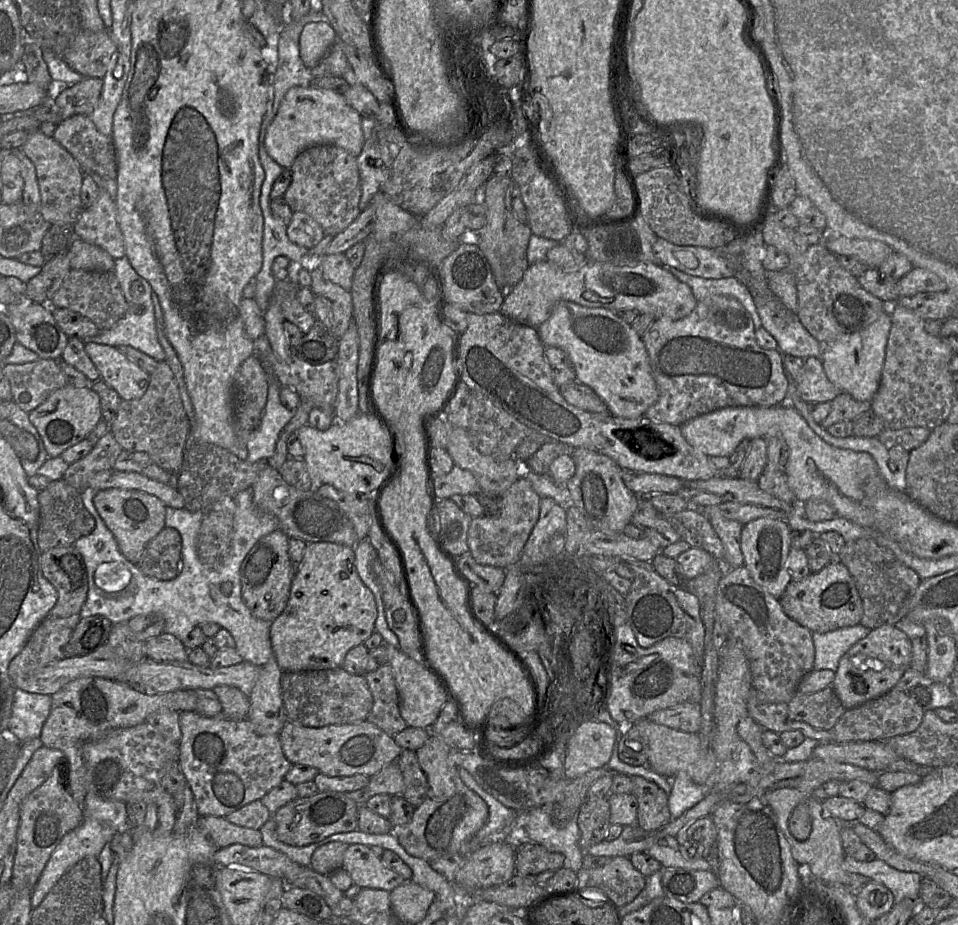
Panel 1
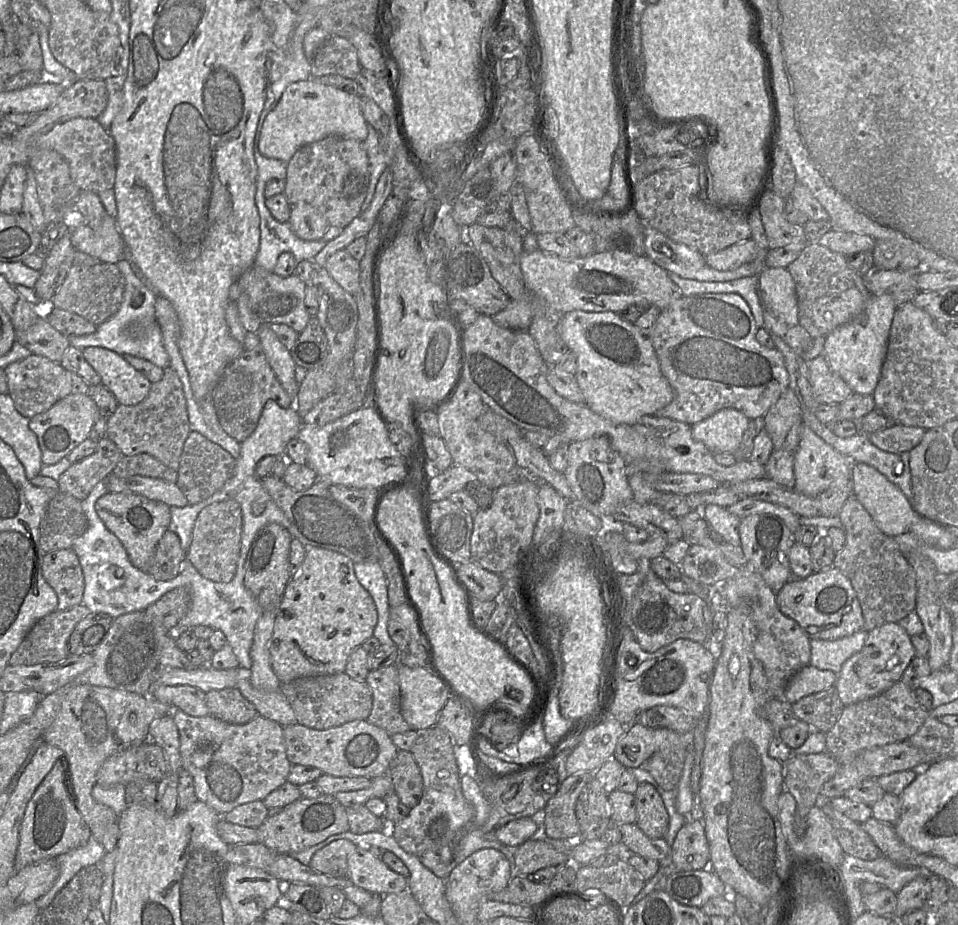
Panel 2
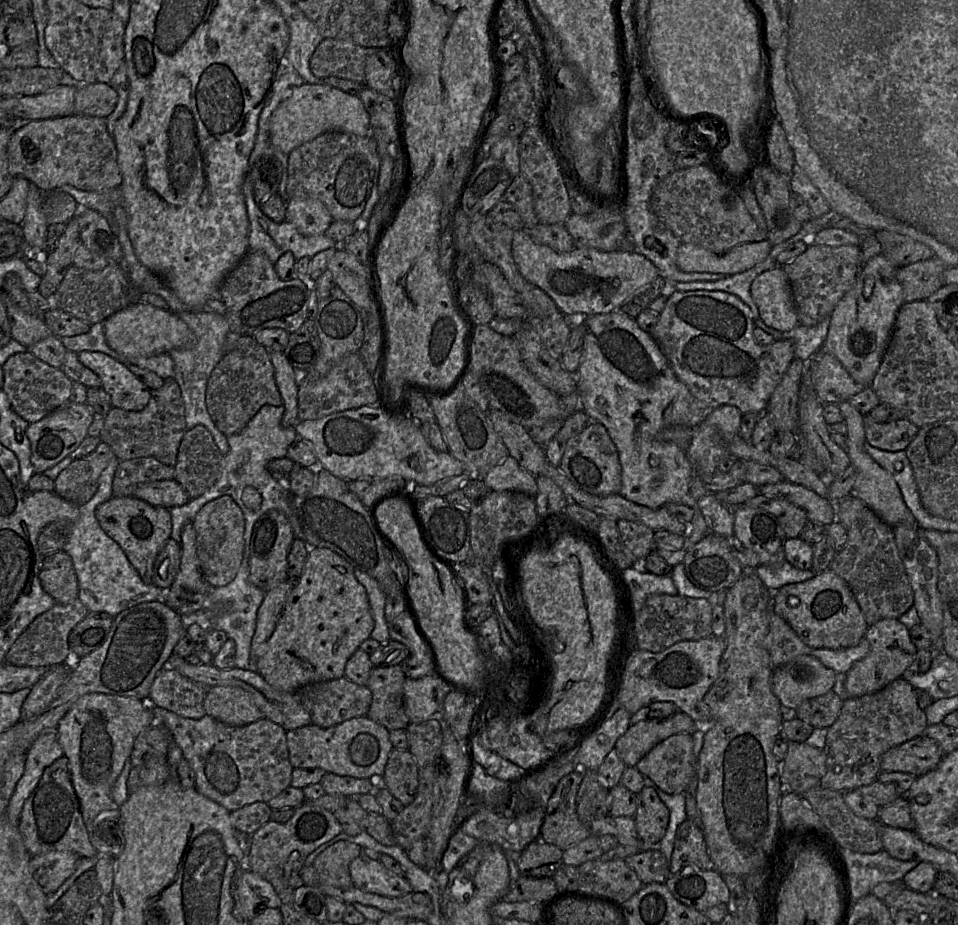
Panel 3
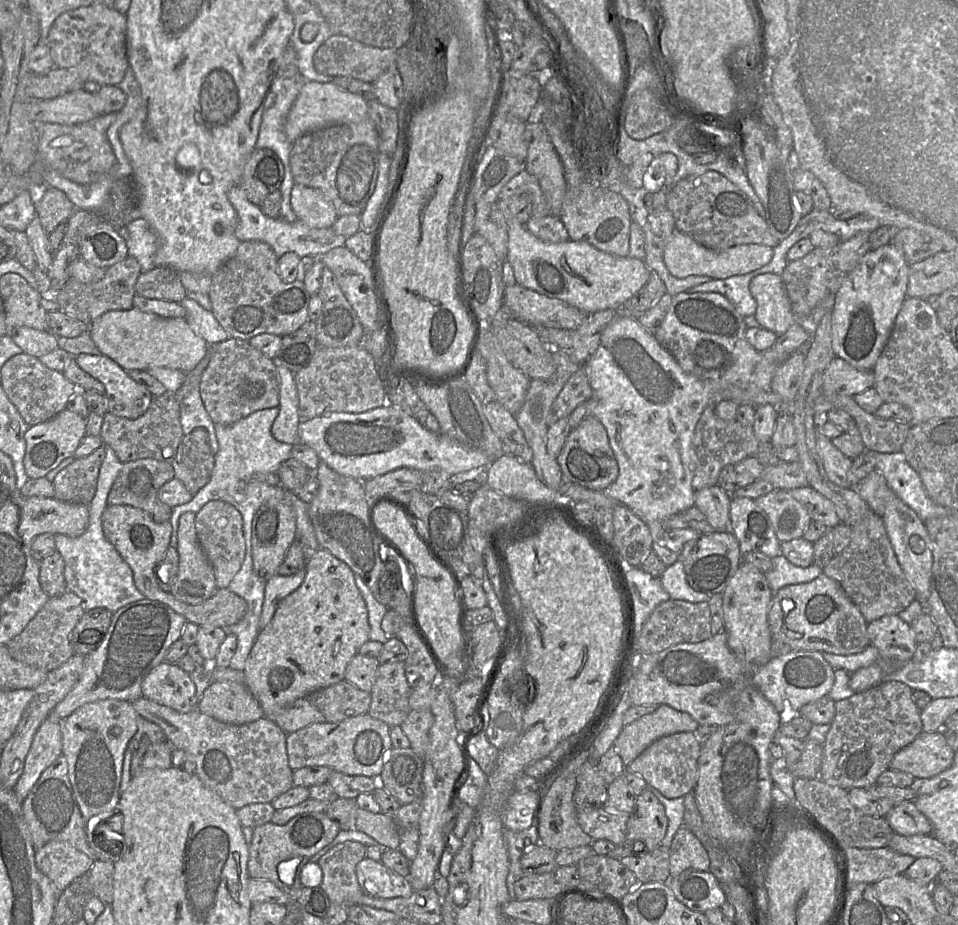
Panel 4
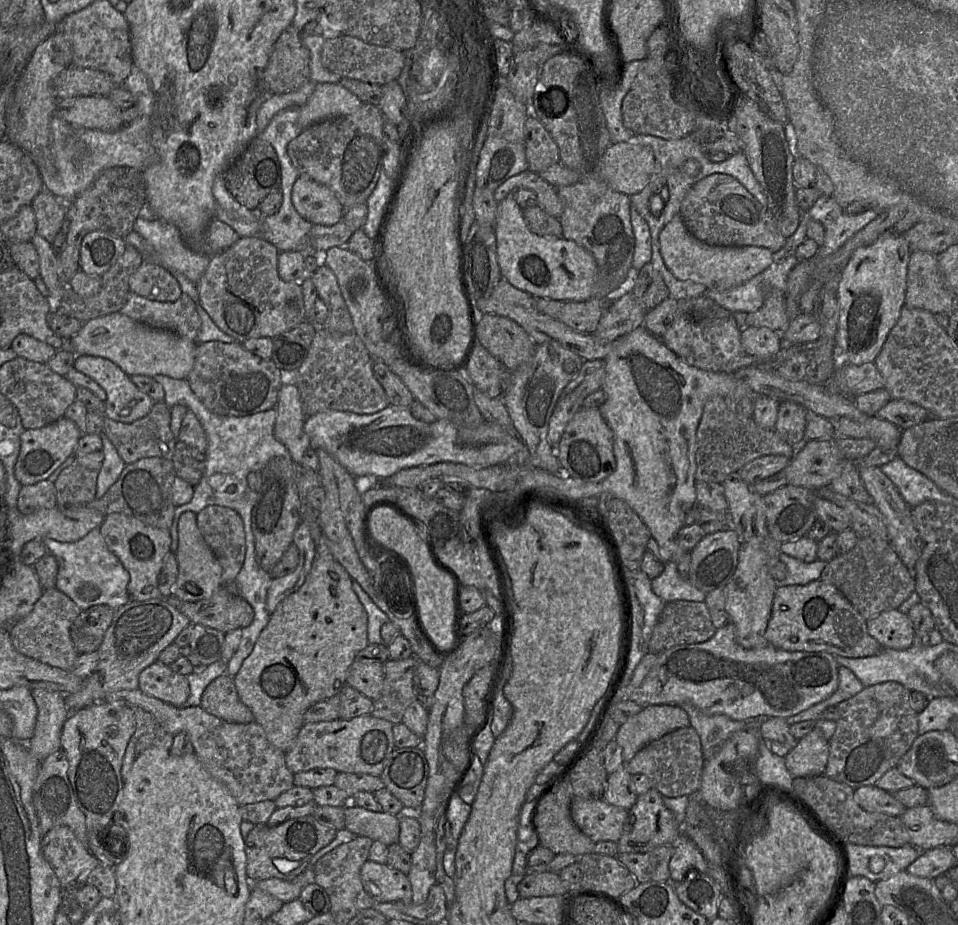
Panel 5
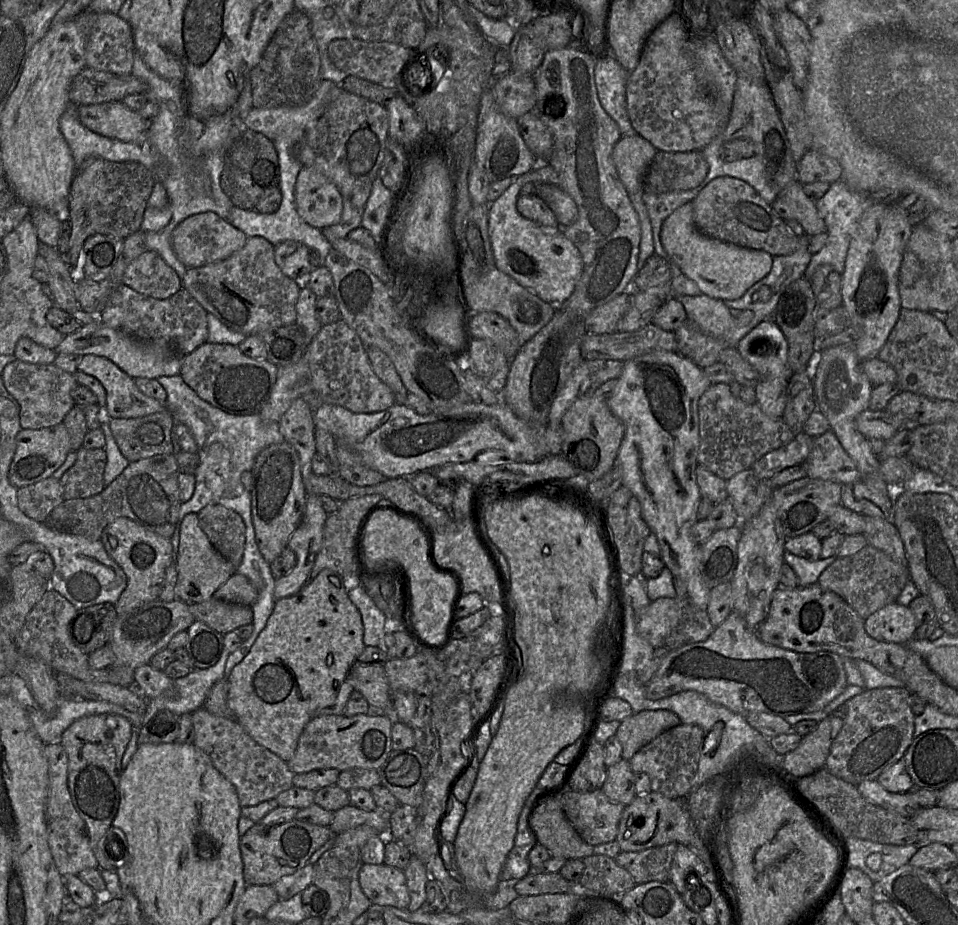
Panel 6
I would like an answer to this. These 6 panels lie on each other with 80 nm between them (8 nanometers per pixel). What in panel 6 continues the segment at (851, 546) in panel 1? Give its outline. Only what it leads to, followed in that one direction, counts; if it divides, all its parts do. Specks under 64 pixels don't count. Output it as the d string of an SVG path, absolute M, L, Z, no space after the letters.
M868 544L854 555L838 557L822 572L817 584L839 595L865 620L877 610L895 603L909 580L907 565Z

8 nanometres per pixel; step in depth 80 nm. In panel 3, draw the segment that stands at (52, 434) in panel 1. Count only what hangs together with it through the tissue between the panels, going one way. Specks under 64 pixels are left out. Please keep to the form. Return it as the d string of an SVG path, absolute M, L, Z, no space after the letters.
M69 401L40 421L31 423L27 429L27 436L31 442L31 463L35 473L44 473L74 452L88 436L88 428L94 414L95 412L87 403Z

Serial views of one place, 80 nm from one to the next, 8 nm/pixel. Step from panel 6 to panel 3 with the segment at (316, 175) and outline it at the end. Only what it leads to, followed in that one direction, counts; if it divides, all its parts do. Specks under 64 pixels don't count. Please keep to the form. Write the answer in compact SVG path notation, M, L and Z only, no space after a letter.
M312 197L290 198L286 205L285 220L305 236L324 234L333 222L326 206Z

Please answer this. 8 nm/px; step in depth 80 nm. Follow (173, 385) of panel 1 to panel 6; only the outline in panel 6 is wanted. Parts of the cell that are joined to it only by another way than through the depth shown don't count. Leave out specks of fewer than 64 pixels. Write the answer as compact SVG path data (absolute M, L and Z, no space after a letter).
M167 409L147 416L135 418L113 418L108 420L108 424L110 425L113 436L122 454L130 462L155 455L169 455L173 453L171 431L174 420Z

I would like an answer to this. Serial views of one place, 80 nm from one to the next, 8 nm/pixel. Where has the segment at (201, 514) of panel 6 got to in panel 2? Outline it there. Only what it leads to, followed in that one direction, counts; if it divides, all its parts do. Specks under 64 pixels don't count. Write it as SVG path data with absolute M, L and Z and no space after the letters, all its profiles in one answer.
M234 500L210 504L203 508L193 525L191 544L185 552L185 559L205 579L212 582L230 582L235 574L240 551L242 514Z

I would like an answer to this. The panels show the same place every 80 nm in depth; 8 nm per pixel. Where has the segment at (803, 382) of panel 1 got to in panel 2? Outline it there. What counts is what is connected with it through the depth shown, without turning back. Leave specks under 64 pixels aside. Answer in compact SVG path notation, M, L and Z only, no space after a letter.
M820 354L807 363L808 380L817 403L840 404L853 392L849 385L829 366Z

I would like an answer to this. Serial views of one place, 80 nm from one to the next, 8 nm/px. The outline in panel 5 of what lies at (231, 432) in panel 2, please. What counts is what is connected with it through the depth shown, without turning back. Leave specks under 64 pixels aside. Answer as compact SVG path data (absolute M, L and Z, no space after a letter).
M209 341L206 343L197 343L195 349L195 360L194 365L190 373L186 378L191 390L199 398L199 400L204 404L204 406L211 412L220 416L234 416L242 417L258 412L262 412L271 408L274 408L277 404L278 394L282 386L282 371L275 365L271 359L262 359L251 352L247 351L240 342L225 343L220 341Z

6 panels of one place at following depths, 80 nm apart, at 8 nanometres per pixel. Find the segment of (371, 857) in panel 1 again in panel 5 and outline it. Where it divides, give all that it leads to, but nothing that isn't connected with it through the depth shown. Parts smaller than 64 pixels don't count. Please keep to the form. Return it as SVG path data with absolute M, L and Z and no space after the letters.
M367 860L361 867L365 892L379 903L412 903L412 887L408 876L387 864Z

